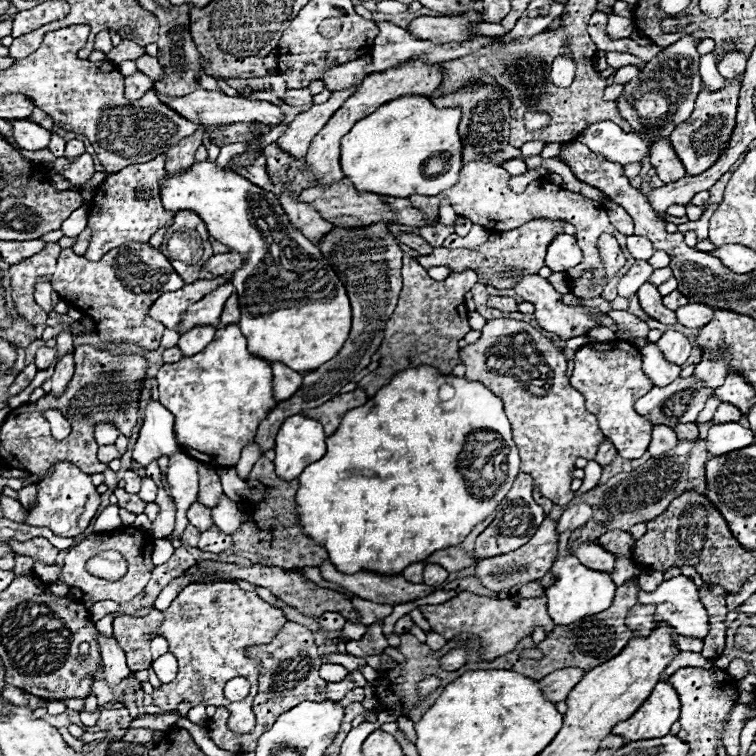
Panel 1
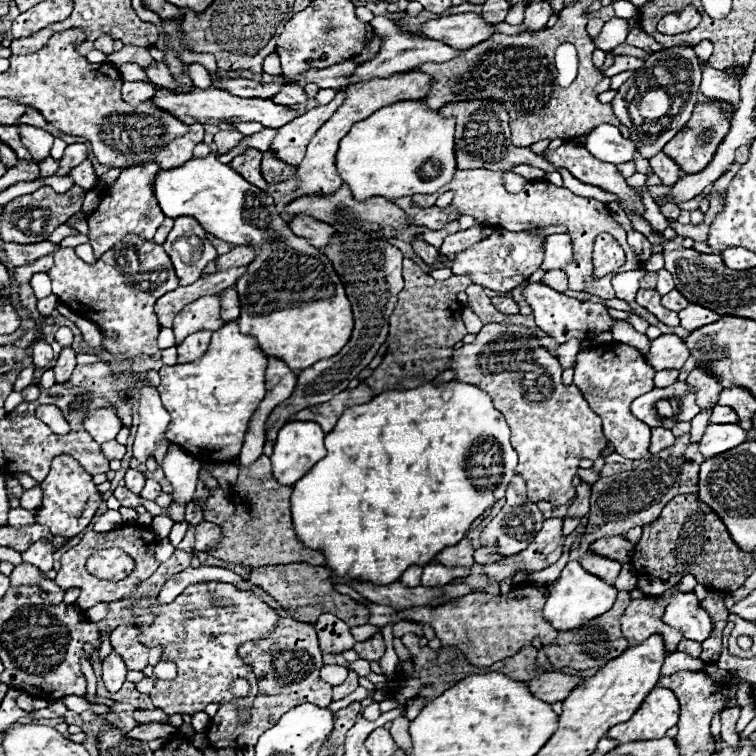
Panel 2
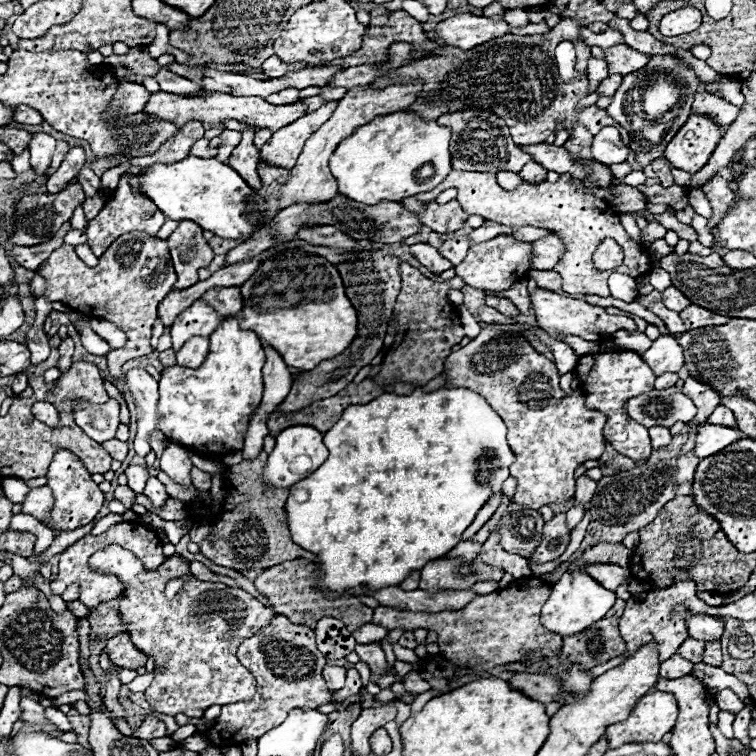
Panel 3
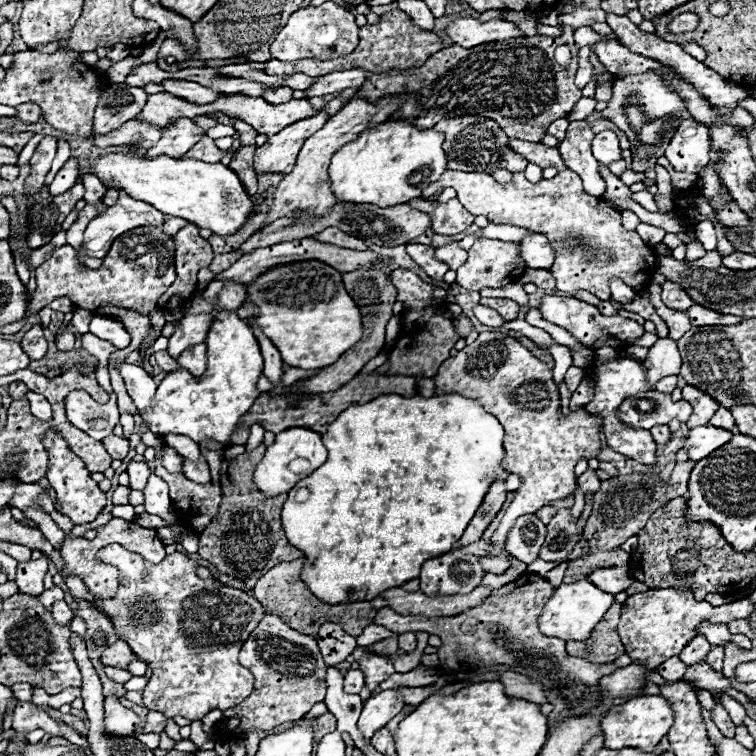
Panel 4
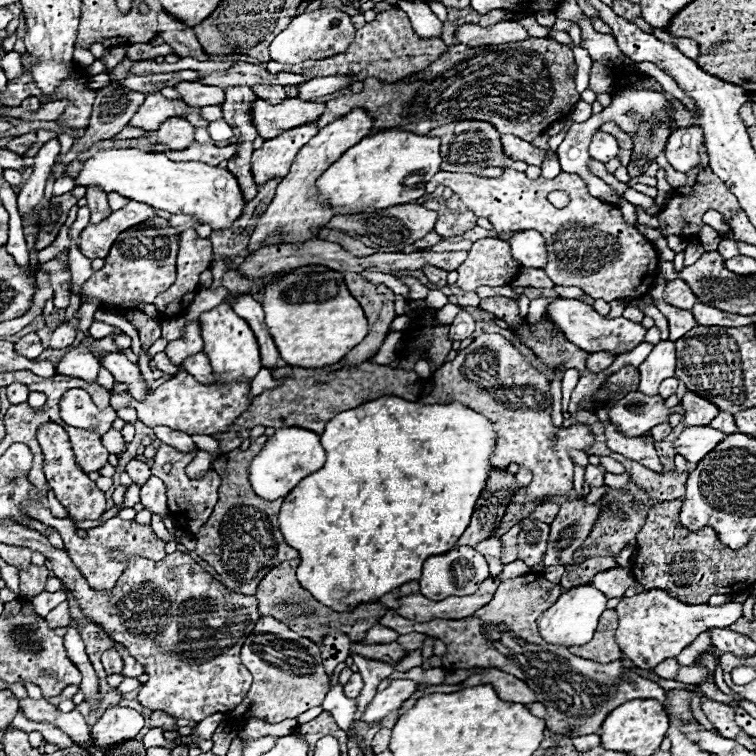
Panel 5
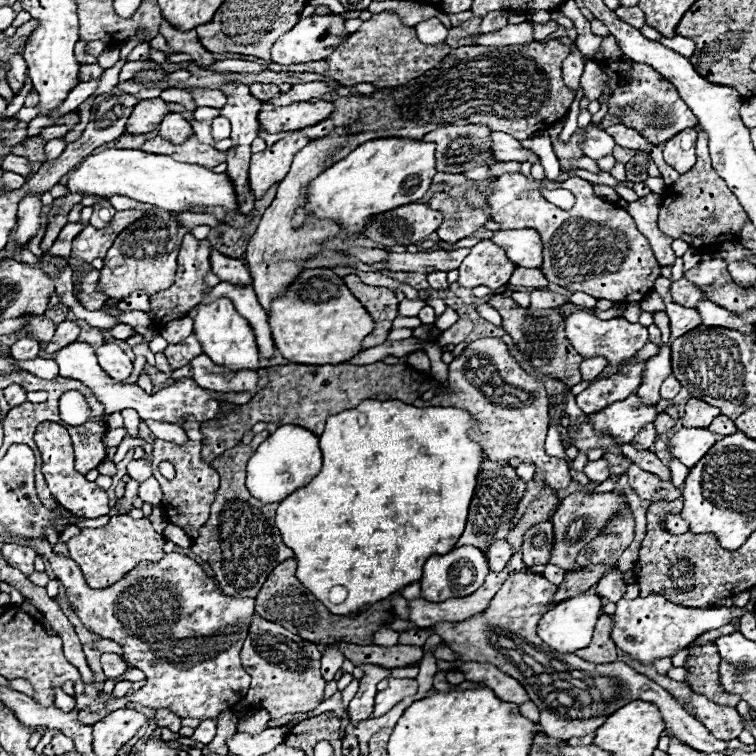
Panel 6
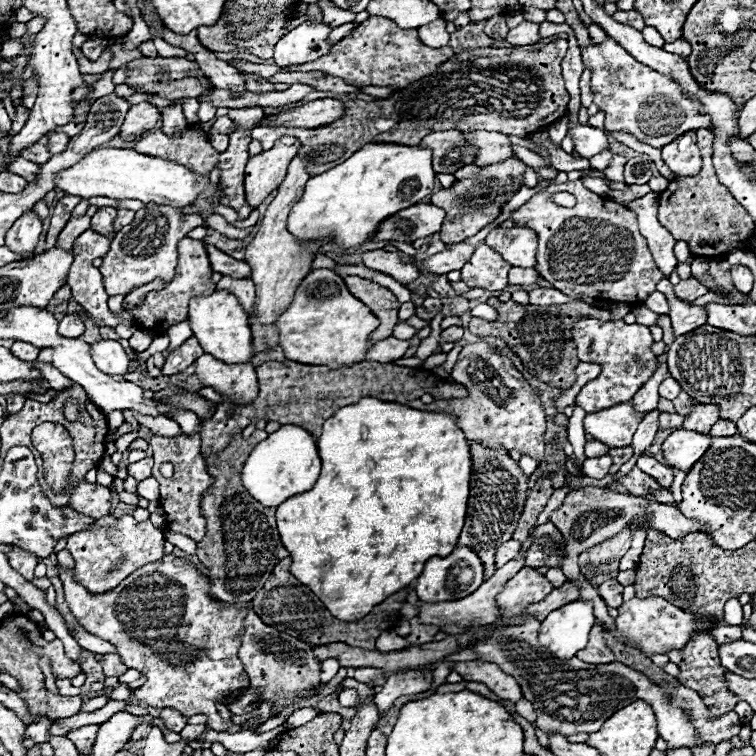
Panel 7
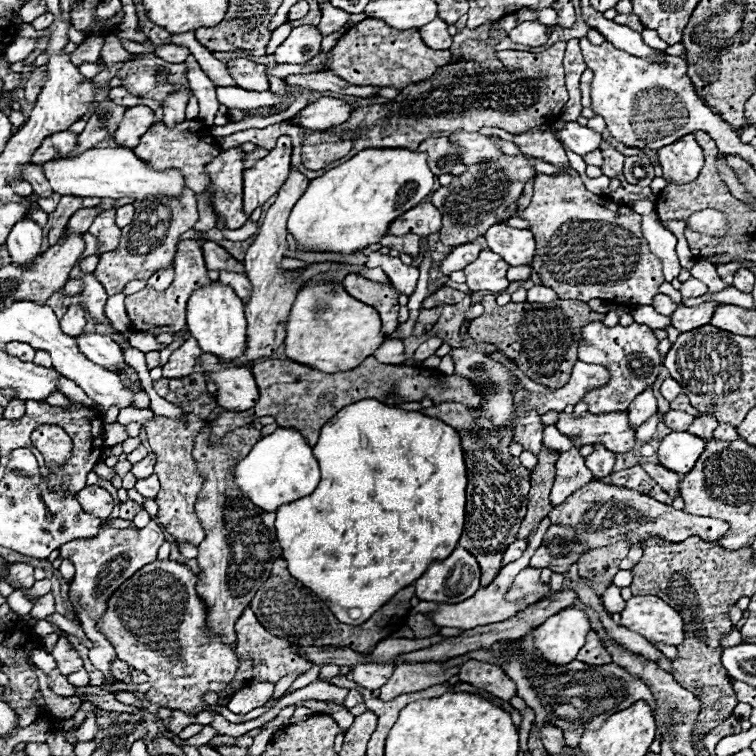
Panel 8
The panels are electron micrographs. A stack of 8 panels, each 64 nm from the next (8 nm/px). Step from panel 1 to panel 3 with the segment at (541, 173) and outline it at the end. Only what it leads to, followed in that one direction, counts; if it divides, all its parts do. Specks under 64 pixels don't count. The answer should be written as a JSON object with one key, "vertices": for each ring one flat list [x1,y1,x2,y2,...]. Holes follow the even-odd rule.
{"vertices":[[498,172,496,178,498,178,498,184,502,188,506,188,506,190,512,190,512,188,516,188,522,182,520,176,518,174,512,174,512,172]]}

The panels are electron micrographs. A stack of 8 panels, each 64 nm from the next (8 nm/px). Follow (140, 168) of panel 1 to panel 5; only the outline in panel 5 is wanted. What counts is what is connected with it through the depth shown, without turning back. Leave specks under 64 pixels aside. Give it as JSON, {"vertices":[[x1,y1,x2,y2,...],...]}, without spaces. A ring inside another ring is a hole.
{"vertices":[[128,200,126,208,114,210,100,224,88,224,78,236,78,248,90,260,105,258,120,232,152,218,156,218,156,212,152,206]]}

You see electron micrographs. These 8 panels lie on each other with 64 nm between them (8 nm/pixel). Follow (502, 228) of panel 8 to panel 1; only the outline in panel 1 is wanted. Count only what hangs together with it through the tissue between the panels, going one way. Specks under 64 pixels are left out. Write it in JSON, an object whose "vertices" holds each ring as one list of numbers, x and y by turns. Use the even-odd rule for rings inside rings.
{"vertices":[[558,234,546,252,546,266,552,272,566,272,582,262,582,250,576,244,576,238,570,234]]}

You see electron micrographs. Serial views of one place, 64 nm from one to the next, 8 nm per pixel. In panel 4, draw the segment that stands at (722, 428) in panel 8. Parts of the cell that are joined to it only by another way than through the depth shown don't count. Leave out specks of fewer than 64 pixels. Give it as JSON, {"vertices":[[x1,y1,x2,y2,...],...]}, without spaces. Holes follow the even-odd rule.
{"vertices":[[718,408,718,412,712,416,710,424,716,424,716,428,728,428,730,432,734,430,734,418,732,418,730,410,726,410,726,408]]}

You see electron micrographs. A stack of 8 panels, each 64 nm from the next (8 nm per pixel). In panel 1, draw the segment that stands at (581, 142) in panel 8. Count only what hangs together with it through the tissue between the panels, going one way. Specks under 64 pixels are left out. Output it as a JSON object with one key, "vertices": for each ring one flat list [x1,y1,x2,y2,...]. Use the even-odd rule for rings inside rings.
{"vertices":[[608,120,590,124,576,140,588,146,592,152,622,166,640,162,650,152,648,144,644,142,644,134,626,134,620,130,620,126]]}

